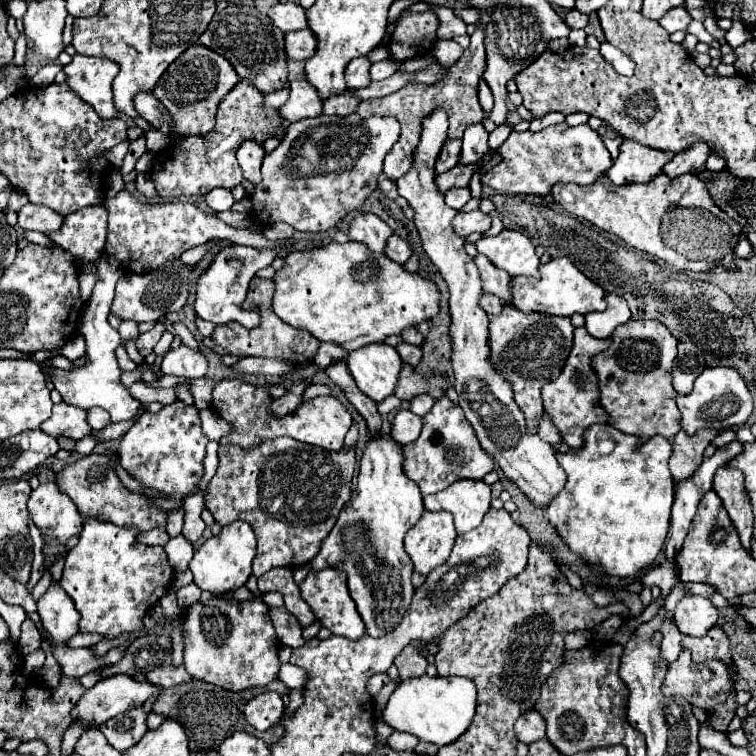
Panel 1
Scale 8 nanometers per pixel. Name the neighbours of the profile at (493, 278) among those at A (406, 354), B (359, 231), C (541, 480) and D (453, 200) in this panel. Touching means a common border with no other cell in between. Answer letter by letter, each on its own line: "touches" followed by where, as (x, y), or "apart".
A: apart
B: apart
C: touches (479, 274)
D: apart

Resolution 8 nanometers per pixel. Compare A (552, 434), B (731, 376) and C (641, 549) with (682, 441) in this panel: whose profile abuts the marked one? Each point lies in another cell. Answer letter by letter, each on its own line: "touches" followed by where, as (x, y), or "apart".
A: apart
B: touches (699, 430)
C: touches (668, 463)

